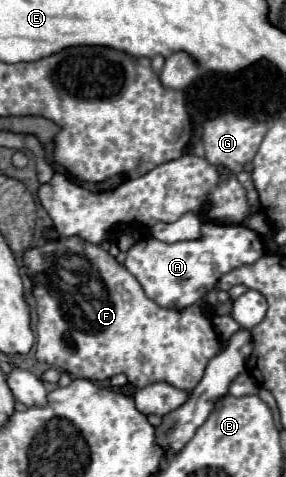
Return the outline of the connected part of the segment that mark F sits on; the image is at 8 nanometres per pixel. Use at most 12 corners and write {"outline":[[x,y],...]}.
{"outline":[[77,236],[29,248],[35,358],[193,390],[221,352]]}

